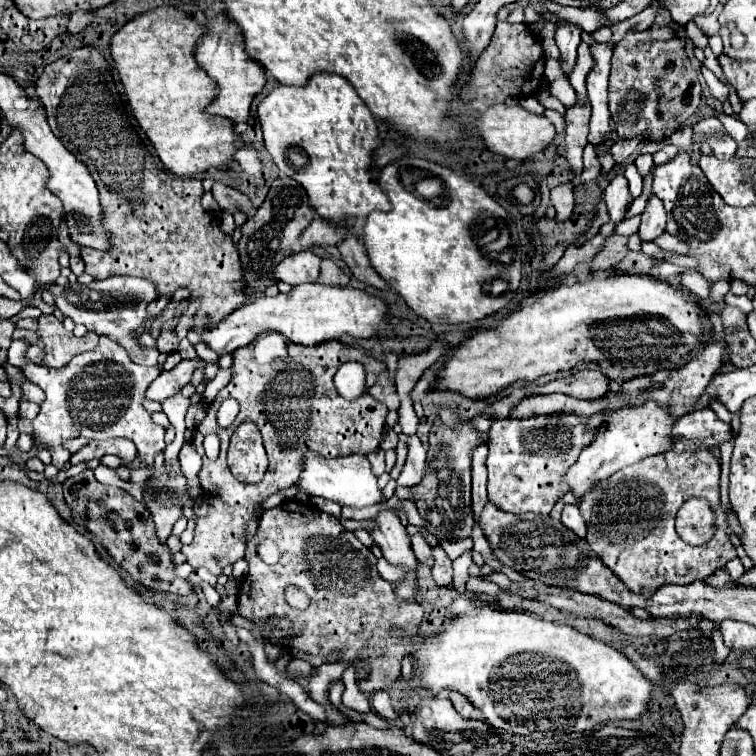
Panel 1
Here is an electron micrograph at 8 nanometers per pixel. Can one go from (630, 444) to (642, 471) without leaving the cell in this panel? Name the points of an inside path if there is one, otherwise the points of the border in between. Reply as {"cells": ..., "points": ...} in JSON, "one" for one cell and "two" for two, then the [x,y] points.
{"cells":"two","points":[[603,481],[625,466],[636,464],[643,458],[666,451],[668,447],[671,447],[670,435]]}

